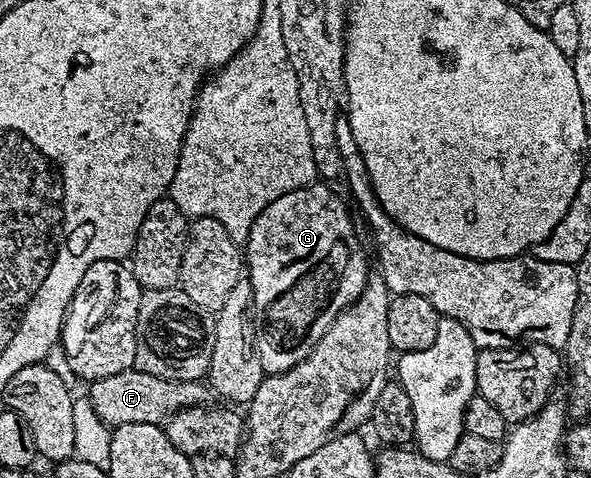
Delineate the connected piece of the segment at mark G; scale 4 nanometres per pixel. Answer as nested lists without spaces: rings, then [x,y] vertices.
[[[315,180],[304,188],[296,188],[296,192],[288,192],[280,196],[280,200],[272,200],[260,216],[256,216],[256,224],[252,224],[252,232],[248,232],[248,241],[244,243],[244,270],[252,284],[252,296],[254,297],[254,342],[258,345],[258,355],[260,364],[266,374],[279,374],[304,360],[316,348],[320,336],[330,330],[331,324],[340,316],[342,311],[354,302],[362,289],[366,286],[367,278],[371,277],[372,266],[366,263],[366,250],[362,247],[362,242],[358,239],[358,230],[354,227],[354,218],[350,215],[350,210],[346,207],[346,202],[333,190],[333,185],[322,180]]]

